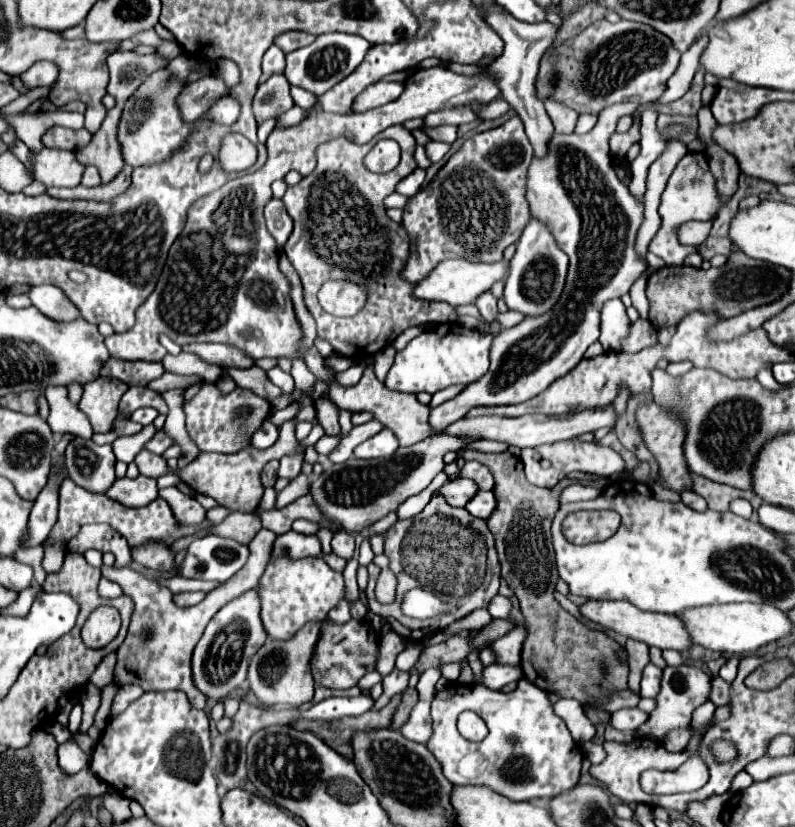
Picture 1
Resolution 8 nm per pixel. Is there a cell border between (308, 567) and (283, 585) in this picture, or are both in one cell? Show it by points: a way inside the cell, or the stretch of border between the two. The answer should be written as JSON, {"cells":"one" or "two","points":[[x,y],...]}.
{"cells":"one","points":[[308,577]]}

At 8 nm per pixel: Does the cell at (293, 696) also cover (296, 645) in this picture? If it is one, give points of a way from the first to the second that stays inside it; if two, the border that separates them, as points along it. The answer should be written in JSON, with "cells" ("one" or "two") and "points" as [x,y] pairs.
{"cells":"one","points":[[296,671]]}

